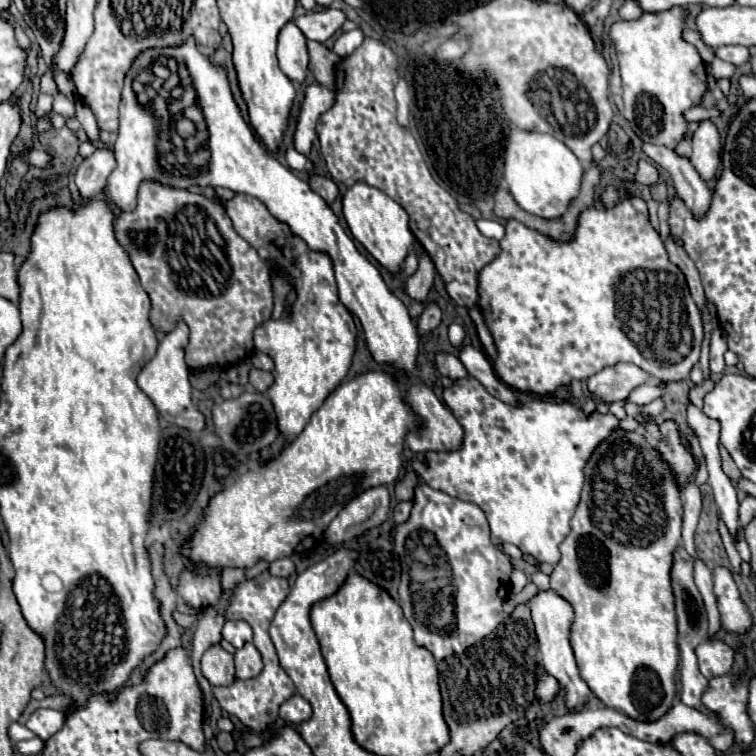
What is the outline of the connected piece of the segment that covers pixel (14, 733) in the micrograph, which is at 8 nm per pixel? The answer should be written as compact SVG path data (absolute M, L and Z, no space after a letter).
M14 722L14 724L10 726L10 730L8 730L8 736L10 736L12 742L20 742L20 740L28 740L28 738L32 738L34 734L32 734L24 724Z

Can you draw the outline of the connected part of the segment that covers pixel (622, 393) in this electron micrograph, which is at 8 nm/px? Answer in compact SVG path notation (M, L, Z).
M616 364L612 368L604 368L588 380L588 390L598 400L612 404L626 400L628 394L648 380L648 372L634 364Z

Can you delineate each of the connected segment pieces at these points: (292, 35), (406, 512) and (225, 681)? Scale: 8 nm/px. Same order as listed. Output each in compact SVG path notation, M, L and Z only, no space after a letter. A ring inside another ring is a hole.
M288 22L278 36L278 62L280 70L292 80L292 84L304 84L308 72L306 36Z
M396 502L394 510L392 510L394 522L396 522L396 524L406 522L406 520L408 520L408 516L410 516L410 510L412 510L412 502Z
M220 644L206 650L202 656L202 674L212 686L228 686L236 680L234 676L234 658Z

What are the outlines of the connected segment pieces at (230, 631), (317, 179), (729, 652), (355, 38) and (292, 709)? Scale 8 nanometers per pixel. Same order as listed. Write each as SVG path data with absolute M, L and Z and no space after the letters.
M228 620L222 630L222 638L228 640L234 648L242 648L246 642L252 642L252 628L246 622Z
M312 176L312 178L308 180L308 184L310 184L310 188L312 188L316 194L320 194L328 204L332 204L332 202L336 200L336 196L338 196L338 186L336 186L330 178L326 178L326 176Z
M710 640L700 644L696 648L696 656L698 656L700 672L706 678L726 674L734 662L734 650L720 640Z
M352 30L352 32L342 32L342 34L338 34L338 38L336 38L336 42L334 42L334 52L340 56L340 58L344 58L344 56L350 56L360 44L362 44L362 32L360 30Z
M294 694L280 706L280 718L288 726L300 726L310 716L312 716L312 706L300 694Z

